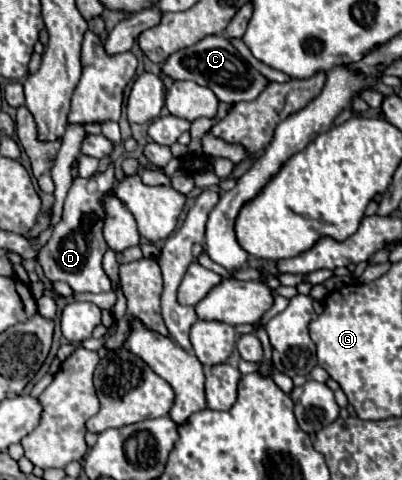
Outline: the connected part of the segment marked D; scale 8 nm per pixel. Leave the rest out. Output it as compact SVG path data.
M108 168L106 172L100 172L100 176L96 178L76 178L72 182L64 202L62 220L54 226L48 244L38 252L38 262L44 268L46 278L50 278L52 282L62 280L70 284L74 292L98 294L112 290L112 282L102 266L104 252L108 250L108 244L102 234L104 218L106 218L104 198L110 196L112 192L112 180L114 180L114 170Z

